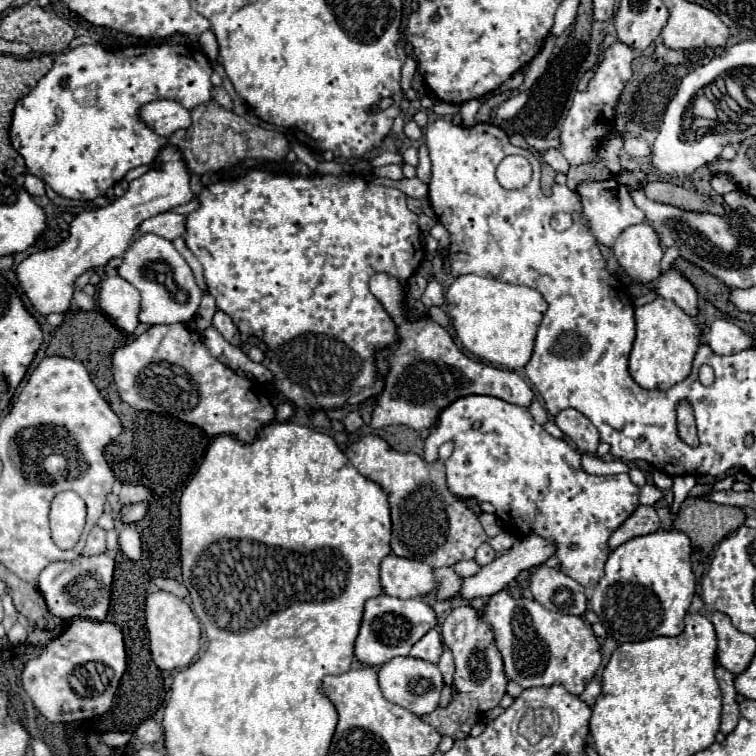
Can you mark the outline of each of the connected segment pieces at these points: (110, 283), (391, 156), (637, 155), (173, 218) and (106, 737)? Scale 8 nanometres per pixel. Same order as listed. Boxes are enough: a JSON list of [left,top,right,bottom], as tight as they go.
[[98,275,140,333],[372,151,402,167],[624,137,652,159],[138,213,186,241],[100,732,131,747]]

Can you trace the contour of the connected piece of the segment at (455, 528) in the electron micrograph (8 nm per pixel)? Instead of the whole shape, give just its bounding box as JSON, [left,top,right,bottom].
[346,435,492,567]

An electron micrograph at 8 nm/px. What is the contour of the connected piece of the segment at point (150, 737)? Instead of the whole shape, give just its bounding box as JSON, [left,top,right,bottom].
[136,719,164,745]

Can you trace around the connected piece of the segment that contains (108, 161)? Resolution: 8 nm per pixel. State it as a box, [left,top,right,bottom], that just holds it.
[10,43,212,201]

